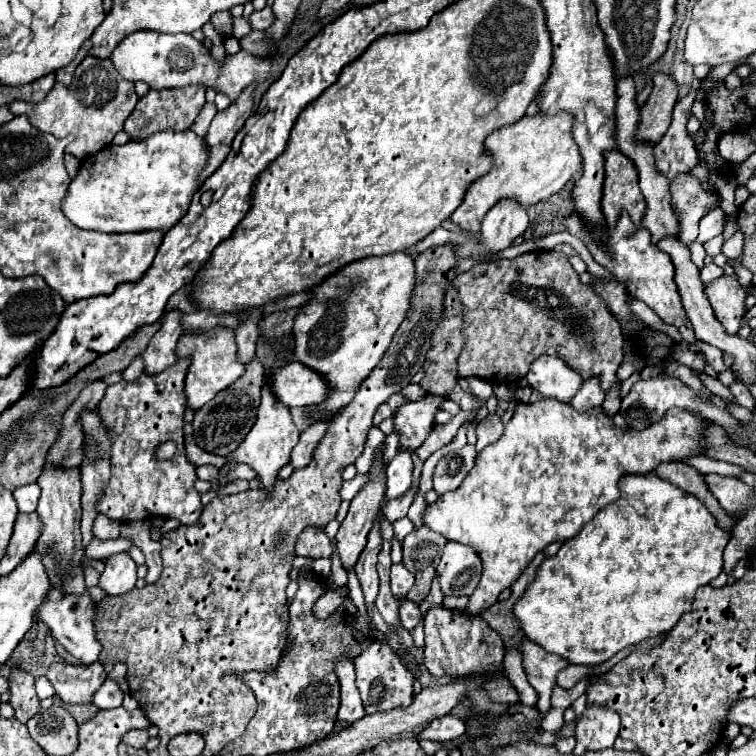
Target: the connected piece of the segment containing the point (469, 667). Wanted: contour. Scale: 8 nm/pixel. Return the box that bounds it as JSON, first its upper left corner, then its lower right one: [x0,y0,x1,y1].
[423,606,519,704]

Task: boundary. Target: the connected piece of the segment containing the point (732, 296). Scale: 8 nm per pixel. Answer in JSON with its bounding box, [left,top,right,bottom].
[705,276,747,334]

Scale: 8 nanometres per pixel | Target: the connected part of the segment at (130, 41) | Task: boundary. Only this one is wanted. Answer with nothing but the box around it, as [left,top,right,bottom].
[111,30,271,102]

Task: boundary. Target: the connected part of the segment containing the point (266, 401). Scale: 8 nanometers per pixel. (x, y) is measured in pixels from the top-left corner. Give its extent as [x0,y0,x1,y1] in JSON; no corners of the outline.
[229,382,301,488]

